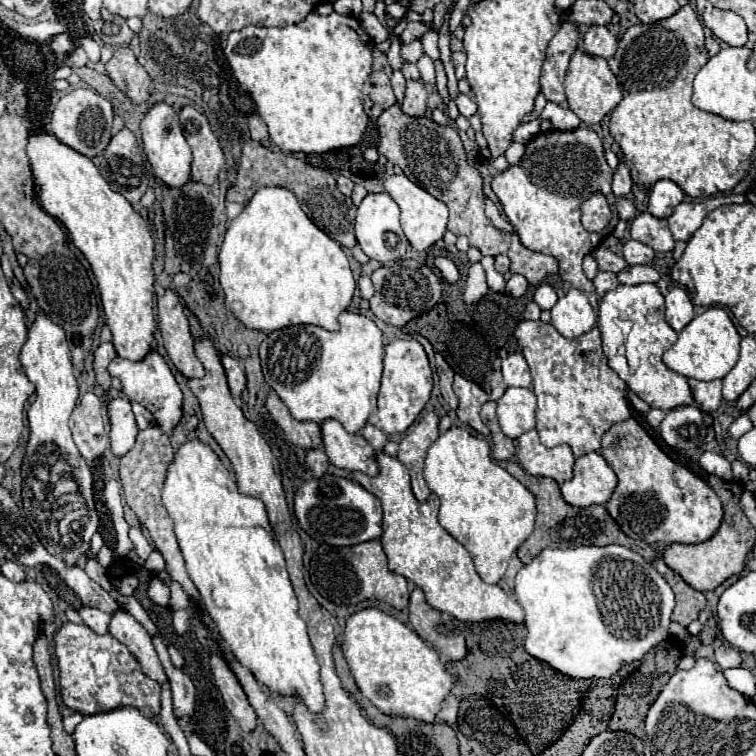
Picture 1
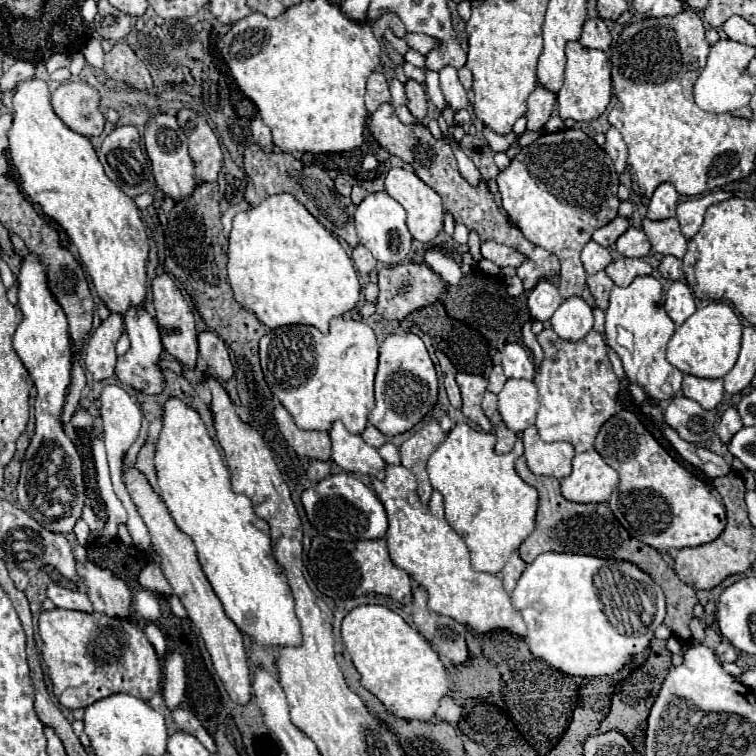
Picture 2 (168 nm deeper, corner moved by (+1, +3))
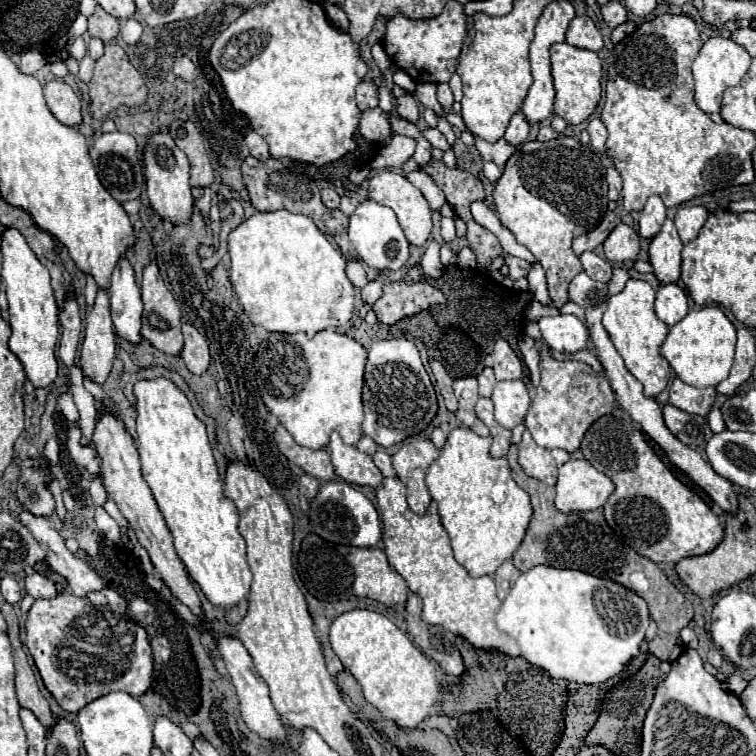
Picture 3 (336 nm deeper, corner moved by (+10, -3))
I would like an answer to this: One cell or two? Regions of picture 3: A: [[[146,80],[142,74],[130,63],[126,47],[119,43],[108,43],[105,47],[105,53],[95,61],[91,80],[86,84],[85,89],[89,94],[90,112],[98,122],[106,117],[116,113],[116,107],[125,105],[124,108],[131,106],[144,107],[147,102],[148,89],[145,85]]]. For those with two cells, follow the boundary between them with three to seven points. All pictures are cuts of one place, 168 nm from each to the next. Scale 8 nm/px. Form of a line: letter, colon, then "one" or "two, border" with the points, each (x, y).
A: one

